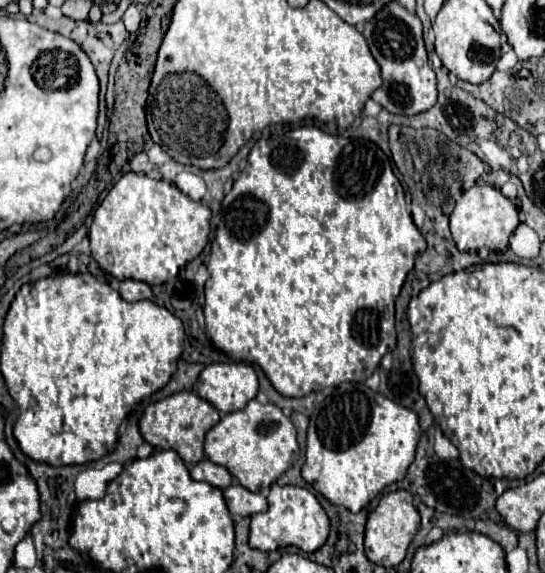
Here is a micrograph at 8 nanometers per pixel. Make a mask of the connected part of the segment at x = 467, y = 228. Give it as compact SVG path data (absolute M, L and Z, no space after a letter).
M478 183L464 191L450 215L450 231L460 251L480 251L482 247L490 251L504 251L508 249L508 239L518 225L520 217L516 205L504 197L500 189L486 183Z

